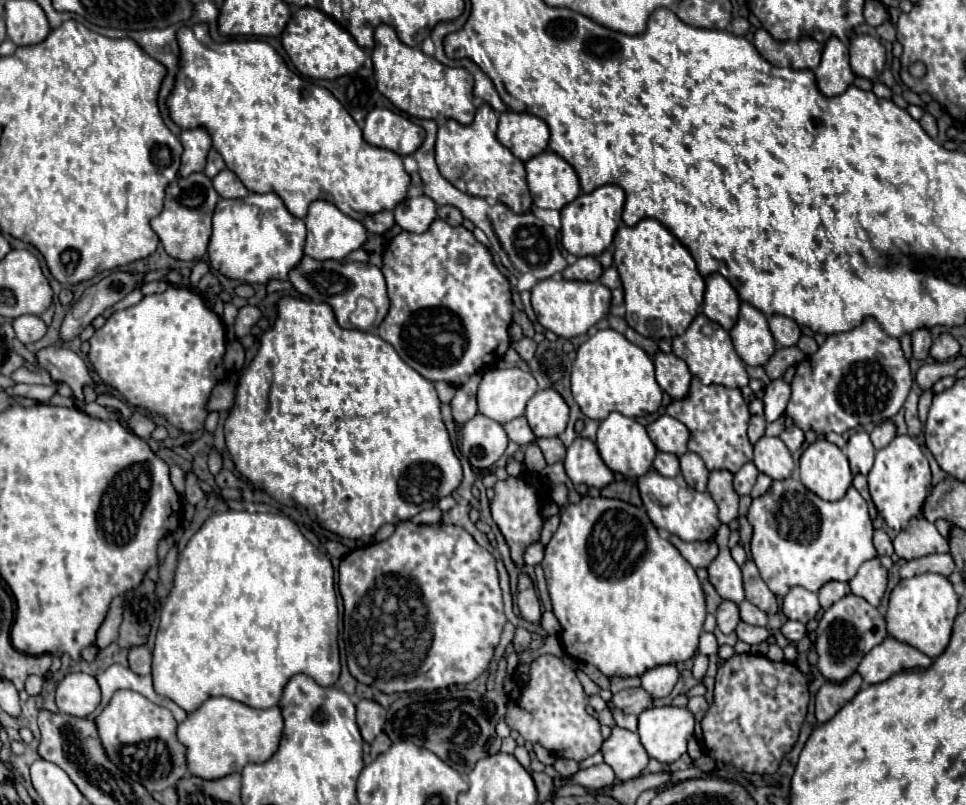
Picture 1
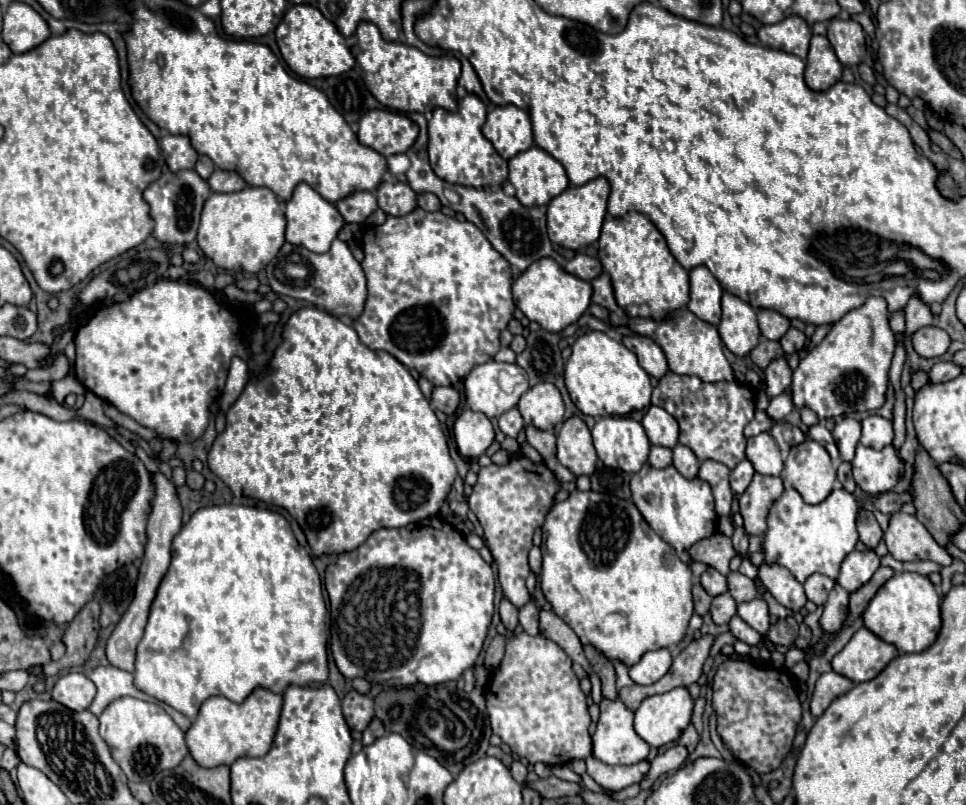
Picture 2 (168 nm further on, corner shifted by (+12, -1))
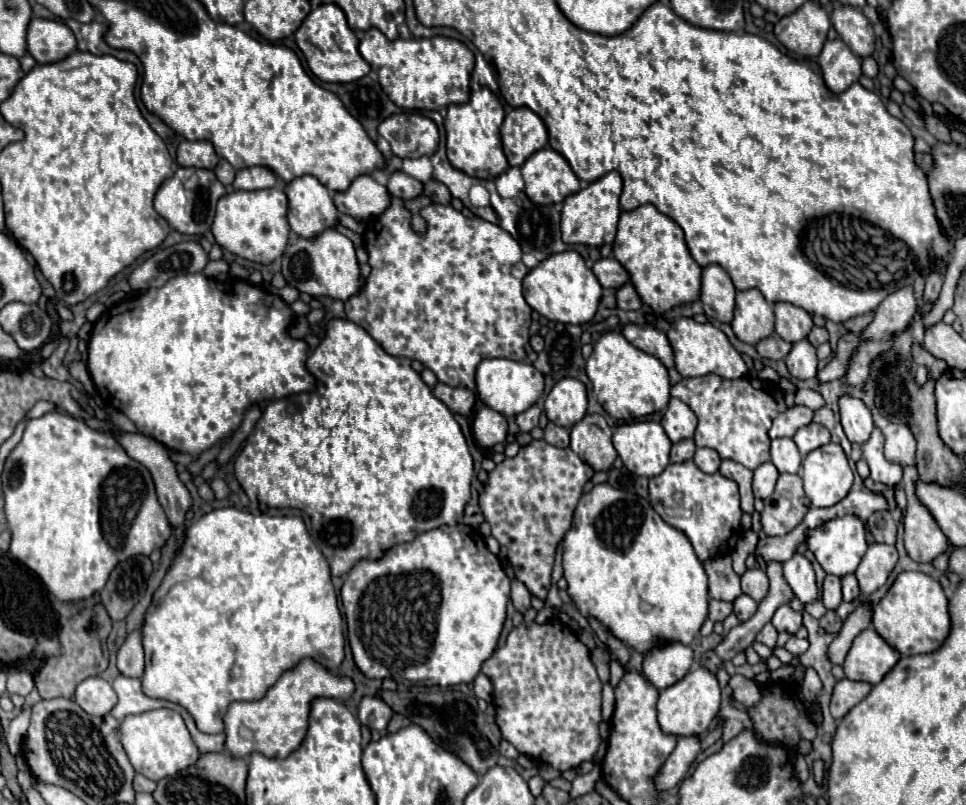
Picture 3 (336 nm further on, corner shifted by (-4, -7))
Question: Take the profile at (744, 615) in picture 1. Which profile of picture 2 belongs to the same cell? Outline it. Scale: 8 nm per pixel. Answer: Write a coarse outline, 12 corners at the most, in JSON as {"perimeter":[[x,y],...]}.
{"perimeter":[[762,598],[738,606],[738,616],[764,638],[770,628]]}

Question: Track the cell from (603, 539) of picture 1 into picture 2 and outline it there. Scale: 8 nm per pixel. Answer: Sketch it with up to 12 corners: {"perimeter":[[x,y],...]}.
{"perimeter":[[572,490],[546,600],[606,658],[678,644],[692,572],[632,500]]}

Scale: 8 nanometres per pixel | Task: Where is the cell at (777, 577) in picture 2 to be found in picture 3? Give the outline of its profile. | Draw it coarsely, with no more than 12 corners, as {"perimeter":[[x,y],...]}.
{"perimeter":[[802,554],[782,564],[794,596],[802,604],[816,602],[814,568]]}

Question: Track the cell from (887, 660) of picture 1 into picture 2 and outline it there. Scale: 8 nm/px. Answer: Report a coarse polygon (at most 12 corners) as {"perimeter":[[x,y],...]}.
{"perimeter":[[860,626],[832,658],[854,684],[878,676],[896,656],[892,644]]}

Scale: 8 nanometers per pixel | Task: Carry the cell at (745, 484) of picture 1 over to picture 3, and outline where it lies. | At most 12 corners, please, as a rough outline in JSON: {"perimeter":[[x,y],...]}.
{"perimeter":[[772,462],[754,470],[752,492],[768,498],[774,492],[778,470]]}

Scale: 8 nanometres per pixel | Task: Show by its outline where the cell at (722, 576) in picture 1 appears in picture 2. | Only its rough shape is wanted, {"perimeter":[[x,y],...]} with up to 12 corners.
{"perimeter":[[708,568],[700,576],[702,588],[710,596],[728,592],[726,576]]}

